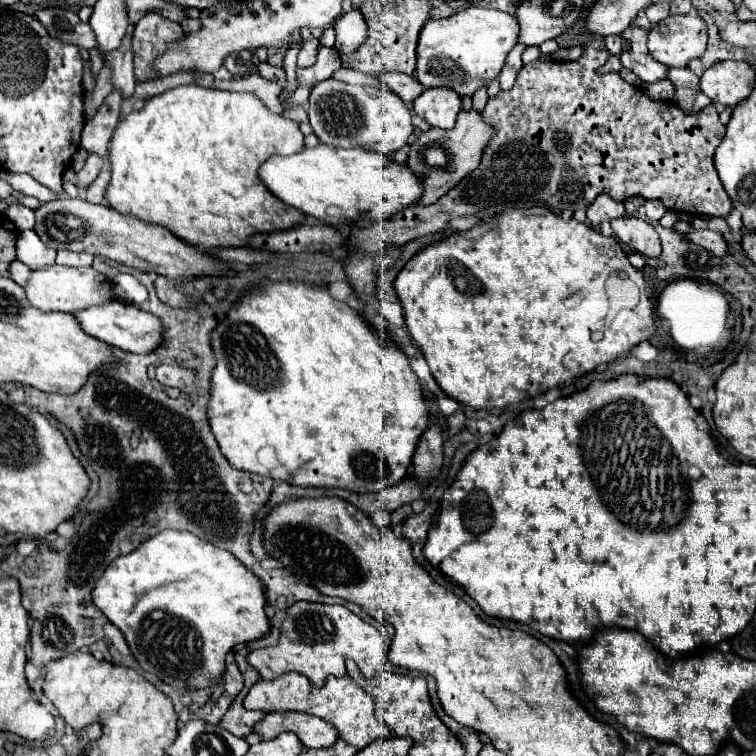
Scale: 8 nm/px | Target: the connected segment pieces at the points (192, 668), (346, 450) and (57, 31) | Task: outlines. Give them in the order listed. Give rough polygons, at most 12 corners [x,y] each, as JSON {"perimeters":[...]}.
{"perimeters":[[[189,531],[117,557],[93,603],[185,691],[269,631],[261,579]],[[321,287],[211,333],[235,469],[381,491],[429,427],[385,330]],[[59,7],[35,15],[51,37],[87,51],[97,47],[91,25]]]}

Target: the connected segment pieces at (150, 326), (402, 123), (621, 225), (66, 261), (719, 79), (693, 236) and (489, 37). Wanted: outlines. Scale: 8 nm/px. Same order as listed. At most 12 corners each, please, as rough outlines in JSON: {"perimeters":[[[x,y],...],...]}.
{"perimeters":[[[131,303],[75,313],[83,331],[129,353],[163,343],[163,323]],[[317,83],[309,123],[321,143],[391,155],[413,123],[389,89]],[[625,215],[611,227],[621,243],[645,257],[661,255],[647,221]],[[57,251],[57,263],[67,267],[91,267],[89,253]],[[719,61],[701,75],[701,91],[735,107],[755,87],[755,69]],[[691,229],[687,241],[725,255],[725,239],[715,231]],[[515,15],[431,19],[415,79],[473,95],[519,41]]]}

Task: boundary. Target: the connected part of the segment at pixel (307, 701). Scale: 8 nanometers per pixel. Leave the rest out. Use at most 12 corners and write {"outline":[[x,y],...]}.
{"outline":[[299,673],[261,679],[243,705],[321,717],[365,749],[391,735],[349,675],[323,689]]}

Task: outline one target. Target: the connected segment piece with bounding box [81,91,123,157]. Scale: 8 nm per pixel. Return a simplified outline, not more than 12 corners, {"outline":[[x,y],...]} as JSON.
{"outline":[[113,91],[85,123],[81,147],[107,157],[123,97]]}

